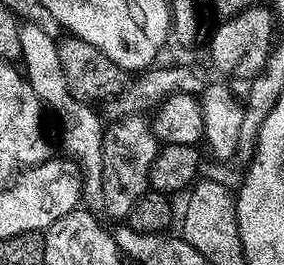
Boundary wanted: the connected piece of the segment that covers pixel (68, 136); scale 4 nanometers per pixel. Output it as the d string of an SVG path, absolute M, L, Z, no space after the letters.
M23 23L21 30L21 63L26 80L38 100L58 116L62 126L62 144L66 147L65 155L81 168L85 191L97 193L102 187L103 119L91 109L93 107L89 103L78 100L68 90L67 79L60 65L58 40L50 37L38 24Z

